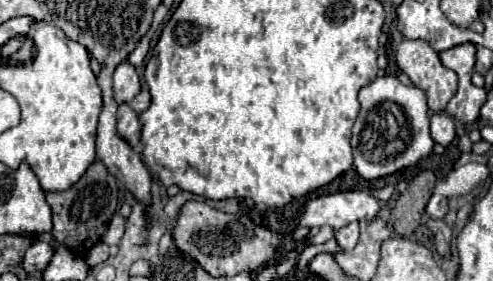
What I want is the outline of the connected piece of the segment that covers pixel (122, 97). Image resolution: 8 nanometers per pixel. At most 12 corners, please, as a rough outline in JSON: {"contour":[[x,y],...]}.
{"contour":[[130,63],[114,71],[114,99],[130,103],[140,79]]}

